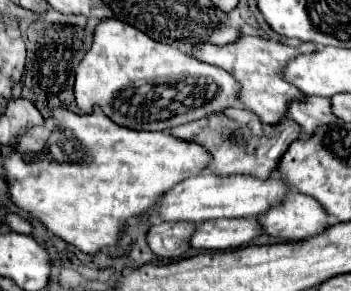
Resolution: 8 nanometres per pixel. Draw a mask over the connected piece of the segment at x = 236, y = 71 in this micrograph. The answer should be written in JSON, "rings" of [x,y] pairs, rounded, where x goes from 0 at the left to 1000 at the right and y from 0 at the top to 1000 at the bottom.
{"rings":[[[689,124],[678,144],[644,151],[644,158],[610,158],[598,144],[564,151],[553,165],[553,199],[627,227],[644,247],[655,247],[684,289],[684,357],[724,392],[741,399],[746,419],[758,426],[792,426],[792,412],[809,412],[821,399],[821,357],[838,344],[872,344],[849,302],[838,302],[826,282],[803,275],[803,234],[849,186],[883,186],[900,179],[900,151],[855,151],[855,158],[826,158],[781,137],[752,137],[752,131],[724,131],[724,124]]]}

